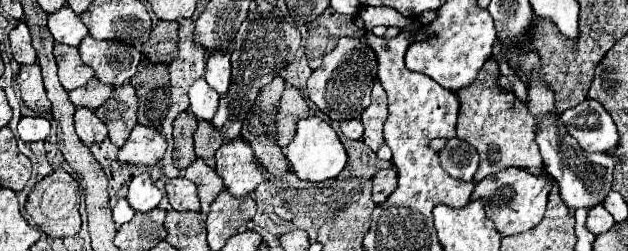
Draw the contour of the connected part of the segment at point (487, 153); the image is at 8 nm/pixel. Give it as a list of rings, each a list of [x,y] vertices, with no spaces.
[[[487,60],[479,70],[475,82],[457,90],[459,98],[459,120],[457,120],[457,138],[469,142],[477,148],[481,162],[473,180],[479,182],[491,174],[497,174],[505,168],[523,168],[535,176],[545,174],[539,146],[535,142],[535,118],[529,116],[529,110],[515,94],[505,94],[497,88],[499,68],[495,62]]]

